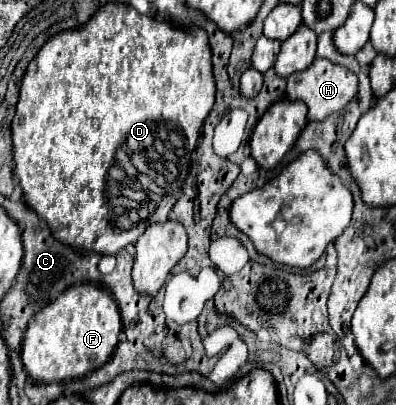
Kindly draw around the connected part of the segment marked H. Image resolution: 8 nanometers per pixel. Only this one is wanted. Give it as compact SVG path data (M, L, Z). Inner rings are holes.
M317 58L307 70L295 72L287 78L287 98L303 100L309 108L309 114L307 114L309 120L325 120L329 114L343 110L355 98L357 86L359 86L359 80L349 68L343 68L341 64L335 64L327 58Z

